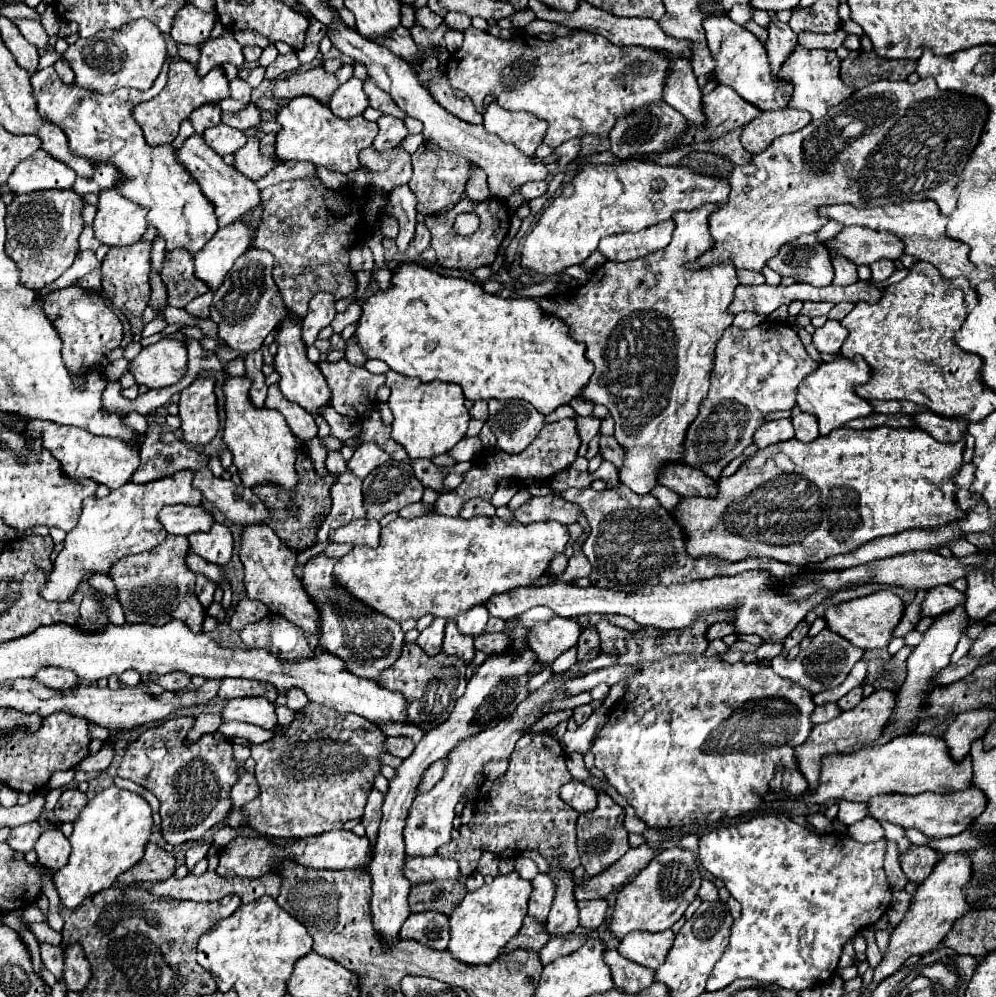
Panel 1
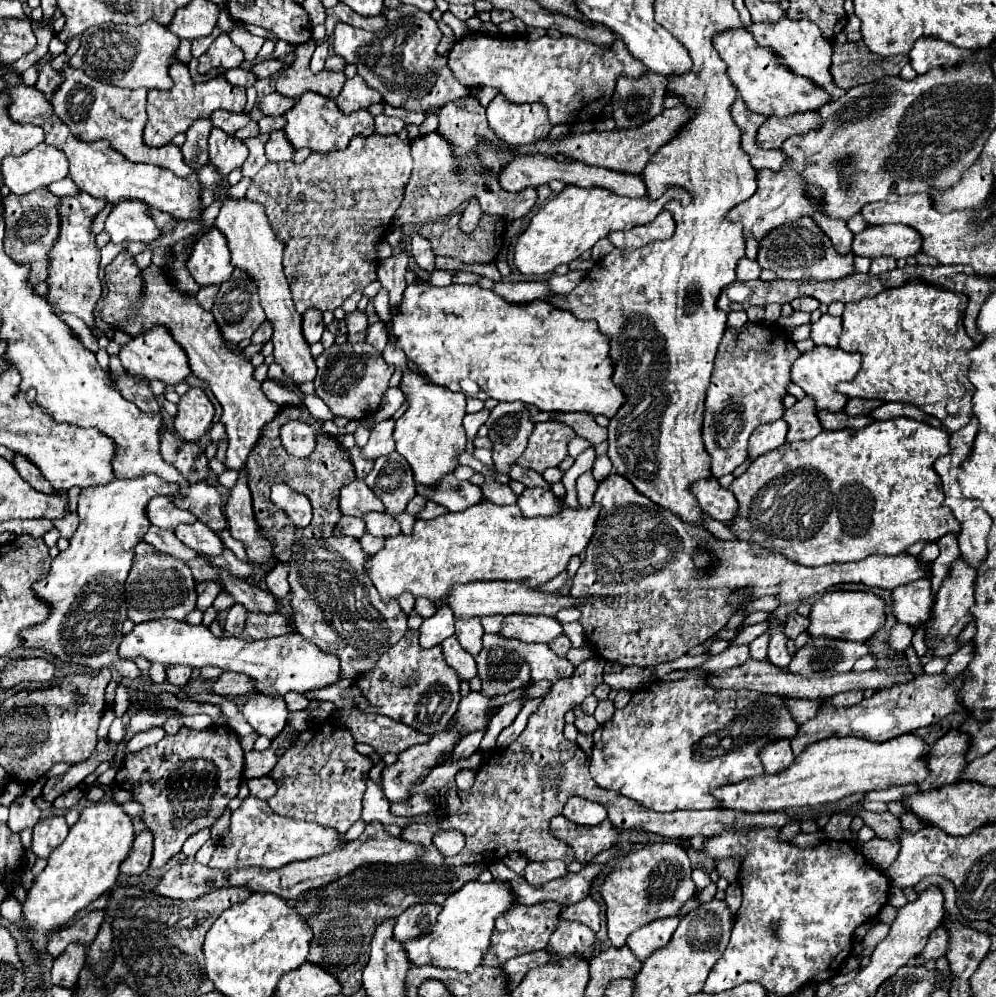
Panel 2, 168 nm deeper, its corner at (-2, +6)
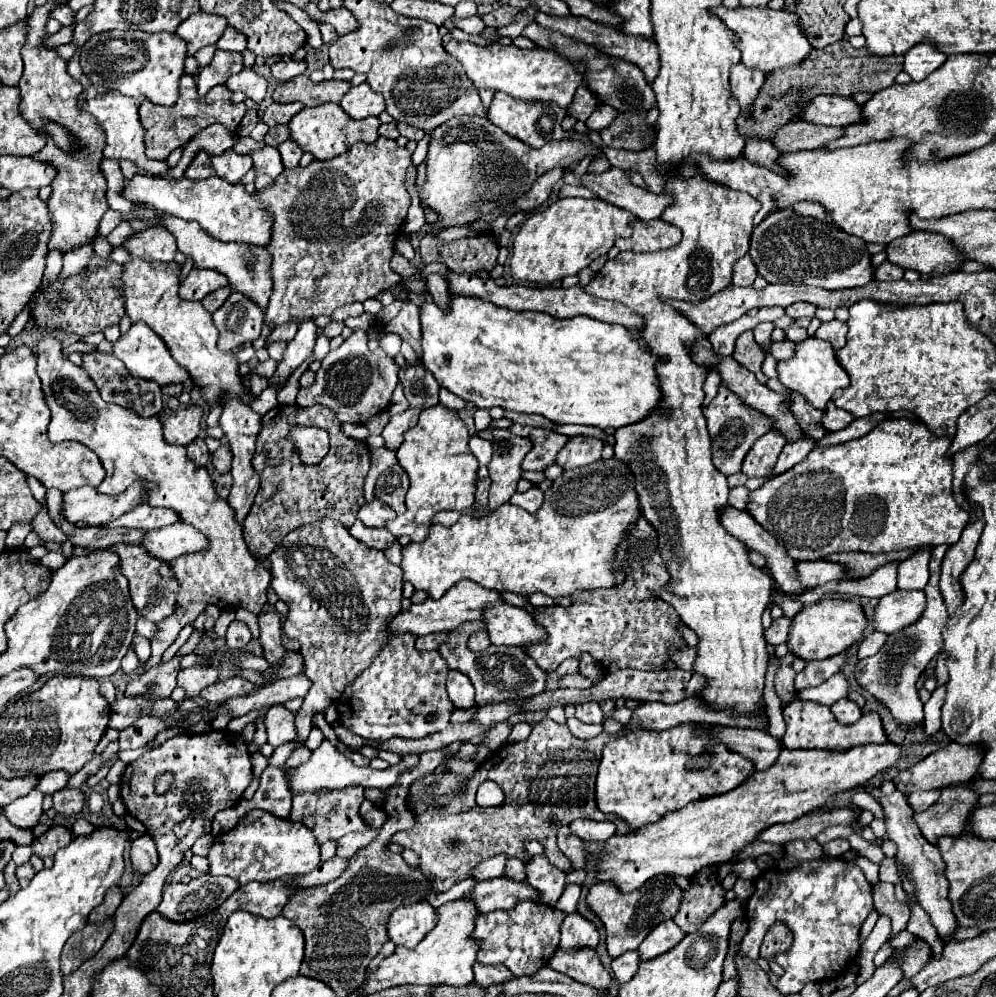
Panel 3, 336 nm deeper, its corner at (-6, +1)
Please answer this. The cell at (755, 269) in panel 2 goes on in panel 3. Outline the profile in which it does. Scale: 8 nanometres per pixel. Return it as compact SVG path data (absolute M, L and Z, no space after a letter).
M744 255L742 259L738 259L734 263L734 275L732 275L732 285L740 285L740 287L750 287L752 281L756 279L756 265L752 263L752 259L748 255Z

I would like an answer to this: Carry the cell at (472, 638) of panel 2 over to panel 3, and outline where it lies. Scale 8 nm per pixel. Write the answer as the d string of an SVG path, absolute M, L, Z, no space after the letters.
M476 631L468 639L468 647L472 651L484 651L488 645L490 645L490 639L488 639L488 633L486 631Z

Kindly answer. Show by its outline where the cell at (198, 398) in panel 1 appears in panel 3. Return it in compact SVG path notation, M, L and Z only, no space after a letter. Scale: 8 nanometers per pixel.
M186 407L182 411L176 411L162 421L162 427L164 427L164 439L170 445L188 445L200 435L202 409Z

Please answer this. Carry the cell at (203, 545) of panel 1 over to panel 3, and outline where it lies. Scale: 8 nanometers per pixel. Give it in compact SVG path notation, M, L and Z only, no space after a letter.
M174 523L144 533L140 545L154 559L170 561L178 559L184 553L200 551L208 543L204 543L204 535L200 535L200 531L196 531L194 527L188 527L186 523Z

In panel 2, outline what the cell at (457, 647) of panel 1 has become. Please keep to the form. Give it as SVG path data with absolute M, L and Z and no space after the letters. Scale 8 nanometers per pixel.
M450 636L442 642L442 652L444 658L448 662L448 666L452 666L458 672L460 680L470 680L472 676L476 676L476 660L472 654L468 654L460 642L456 640L456 636Z

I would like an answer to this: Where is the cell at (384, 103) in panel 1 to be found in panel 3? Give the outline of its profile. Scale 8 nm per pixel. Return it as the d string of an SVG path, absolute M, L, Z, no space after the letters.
M398 123L398 131L400 131L400 135L404 135L410 141L420 141L424 137L424 131L414 129L414 127L408 127L406 123Z

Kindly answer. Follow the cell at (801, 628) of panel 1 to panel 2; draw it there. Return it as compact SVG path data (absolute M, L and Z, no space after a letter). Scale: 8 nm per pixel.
M791 612L784 622L784 633L789 639L795 640L809 625L808 617L804 617L797 612Z

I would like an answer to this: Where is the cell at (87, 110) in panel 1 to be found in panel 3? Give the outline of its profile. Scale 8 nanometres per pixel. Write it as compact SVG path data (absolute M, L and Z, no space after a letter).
M90 85L88 89L84 89L78 97L80 109L92 113L100 127L104 129L106 135L106 147L104 147L104 157L112 157L112 159L130 159L134 163L138 163L144 171L154 173L154 175L164 175L168 171L166 161L156 161L156 159L148 159L144 153L144 127L140 125L138 119L138 107L144 101L144 97L126 97L120 95L116 91L108 91L108 93L100 93L94 85Z

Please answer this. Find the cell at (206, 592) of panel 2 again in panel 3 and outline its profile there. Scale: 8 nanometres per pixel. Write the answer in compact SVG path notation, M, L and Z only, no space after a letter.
M208 607L208 609L202 611L200 617L192 623L192 627L194 627L196 631L210 631L210 629L214 627L214 623L216 623L218 617L220 617L220 609L218 609L218 607Z

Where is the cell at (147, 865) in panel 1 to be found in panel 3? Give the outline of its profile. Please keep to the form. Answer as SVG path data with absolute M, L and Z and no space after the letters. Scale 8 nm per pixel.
M142 835L142 837L138 837L136 841L132 841L130 859L132 859L134 871L138 871L140 875L150 873L150 871L158 865L156 845L154 845L154 841L150 839L150 835Z

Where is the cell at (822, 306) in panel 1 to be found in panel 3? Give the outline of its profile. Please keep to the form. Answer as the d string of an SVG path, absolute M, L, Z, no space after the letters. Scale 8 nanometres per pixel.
M792 303L786 307L786 315L792 319L800 319L800 317L814 317L816 307L812 307L810 303Z

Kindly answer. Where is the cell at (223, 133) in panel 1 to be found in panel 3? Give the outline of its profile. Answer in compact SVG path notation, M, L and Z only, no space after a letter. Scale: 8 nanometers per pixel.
M228 149L222 155L212 157L212 167L220 179L228 183L240 183L240 179L252 169L252 157L238 155L236 151Z

